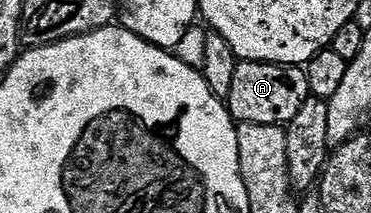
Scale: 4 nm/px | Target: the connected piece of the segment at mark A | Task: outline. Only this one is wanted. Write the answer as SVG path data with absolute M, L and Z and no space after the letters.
M239 62L235 65L233 82L225 97L227 111L236 121L245 124L277 124L286 126L309 98L302 67L286 64Z

